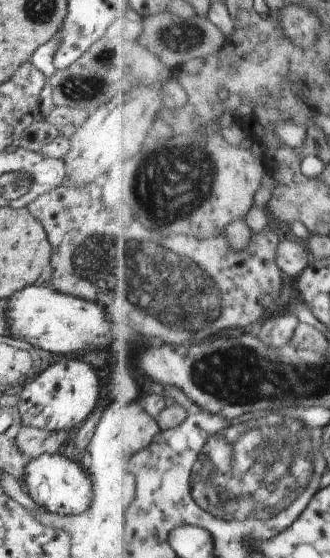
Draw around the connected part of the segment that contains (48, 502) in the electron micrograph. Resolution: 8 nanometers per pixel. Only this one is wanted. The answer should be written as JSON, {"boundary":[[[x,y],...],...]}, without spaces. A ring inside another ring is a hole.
{"boundary":[[[63,453],[43,454],[32,459],[25,467],[23,489],[37,505],[57,515],[70,516],[85,511],[93,499],[93,485],[80,464],[63,456]]]}

